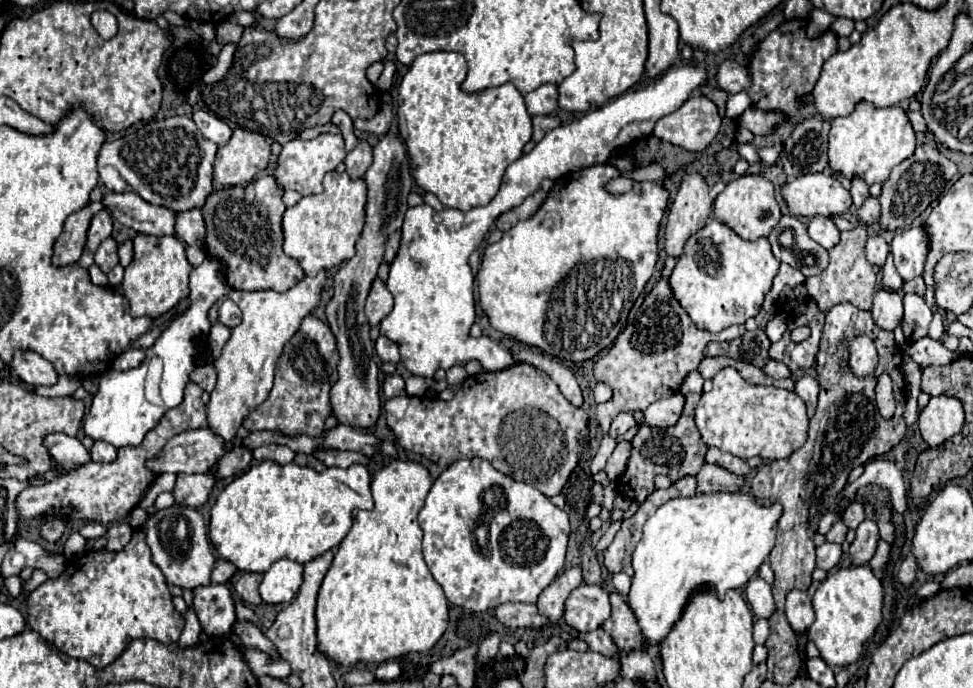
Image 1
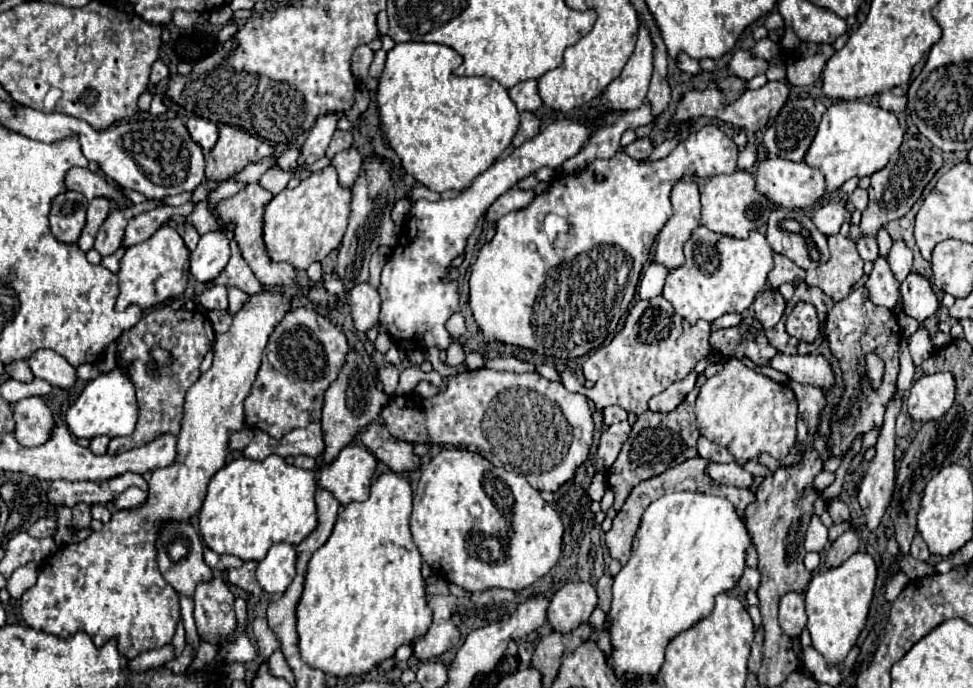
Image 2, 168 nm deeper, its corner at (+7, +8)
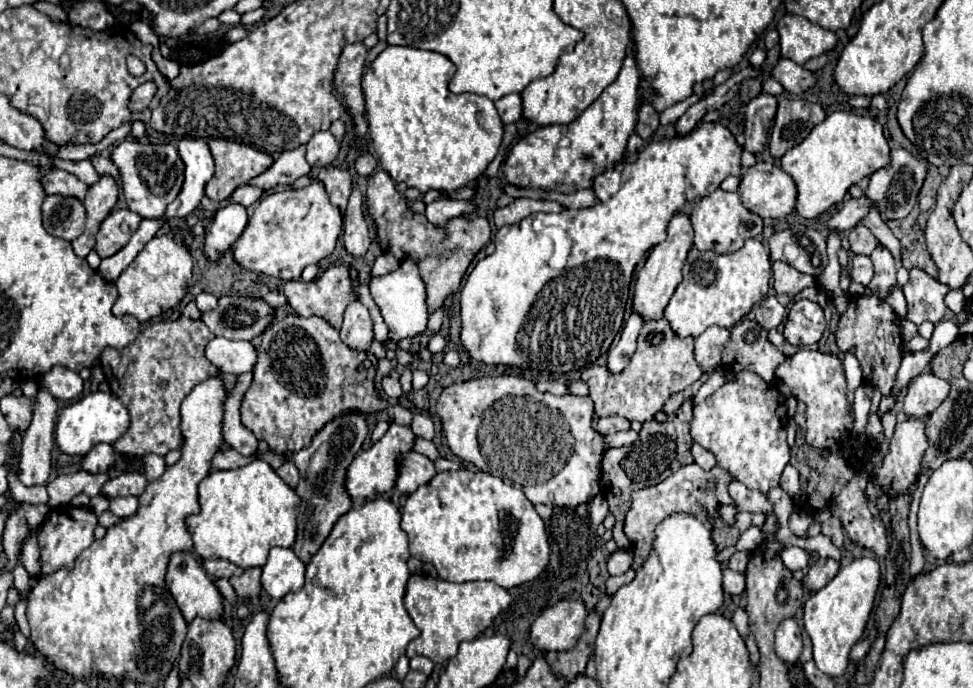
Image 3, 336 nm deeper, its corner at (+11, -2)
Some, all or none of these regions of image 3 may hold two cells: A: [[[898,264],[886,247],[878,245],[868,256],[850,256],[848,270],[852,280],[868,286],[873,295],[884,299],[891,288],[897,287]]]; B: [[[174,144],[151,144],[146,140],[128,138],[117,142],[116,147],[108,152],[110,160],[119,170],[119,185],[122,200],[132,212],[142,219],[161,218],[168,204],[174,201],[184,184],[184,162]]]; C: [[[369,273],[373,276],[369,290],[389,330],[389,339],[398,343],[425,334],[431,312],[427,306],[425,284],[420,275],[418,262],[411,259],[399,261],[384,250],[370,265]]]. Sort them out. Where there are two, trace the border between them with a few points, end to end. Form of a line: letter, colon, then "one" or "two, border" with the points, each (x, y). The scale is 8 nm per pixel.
A: two, border (869, 254), (873, 274), (867, 285)
B: one
C: two, border (401, 261), (396, 269), (384, 275), (373, 277)

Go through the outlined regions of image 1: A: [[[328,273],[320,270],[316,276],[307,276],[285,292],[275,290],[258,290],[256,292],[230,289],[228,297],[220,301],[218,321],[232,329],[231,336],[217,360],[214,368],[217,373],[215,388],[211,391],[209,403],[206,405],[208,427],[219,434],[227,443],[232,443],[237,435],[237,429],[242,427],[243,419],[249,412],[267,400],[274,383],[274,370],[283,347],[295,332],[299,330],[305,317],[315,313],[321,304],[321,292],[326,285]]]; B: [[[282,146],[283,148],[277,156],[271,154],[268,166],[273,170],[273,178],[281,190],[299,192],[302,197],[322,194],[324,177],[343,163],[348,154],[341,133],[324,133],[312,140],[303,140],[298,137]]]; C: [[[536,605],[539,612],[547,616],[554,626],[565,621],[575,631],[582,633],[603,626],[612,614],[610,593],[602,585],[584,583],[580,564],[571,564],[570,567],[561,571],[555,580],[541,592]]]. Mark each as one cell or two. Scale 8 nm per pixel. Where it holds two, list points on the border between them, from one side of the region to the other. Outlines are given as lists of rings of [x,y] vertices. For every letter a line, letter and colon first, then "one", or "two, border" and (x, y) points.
A: two, border (228, 296), (241, 312), (241, 321), (238, 325), (231, 328)
B: one
C: two, border (583, 583), (577, 585), (566, 597), (562, 620)

